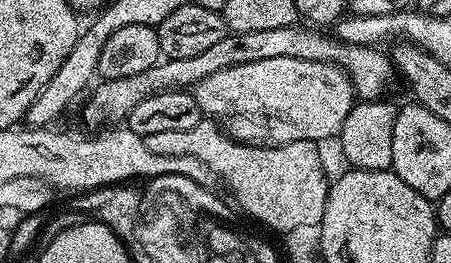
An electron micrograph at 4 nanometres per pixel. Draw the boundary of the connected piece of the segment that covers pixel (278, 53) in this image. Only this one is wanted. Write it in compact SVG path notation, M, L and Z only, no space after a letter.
M301 23L292 26L279 26L277 30L251 30L245 34L227 31L224 38L201 54L192 58L163 59L153 64L148 70L140 70L140 74L132 74L128 78L102 80L99 88L89 93L90 101L86 104L88 120L95 127L114 126L125 121L126 116L144 98L152 98L152 94L167 90L184 90L199 83L208 76L216 74L216 70L228 70L232 66L244 66L244 62L264 62L264 58L304 58L308 62L324 62L336 64L345 72L352 82L354 95L359 101L381 100L387 95L386 87L396 72L392 67L391 57L377 47L356 46L346 44L333 34L327 34L313 26Z

